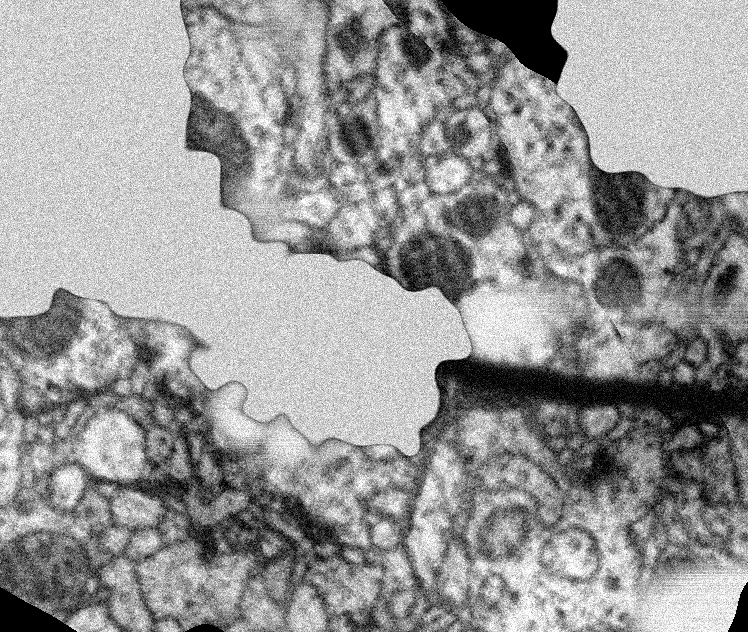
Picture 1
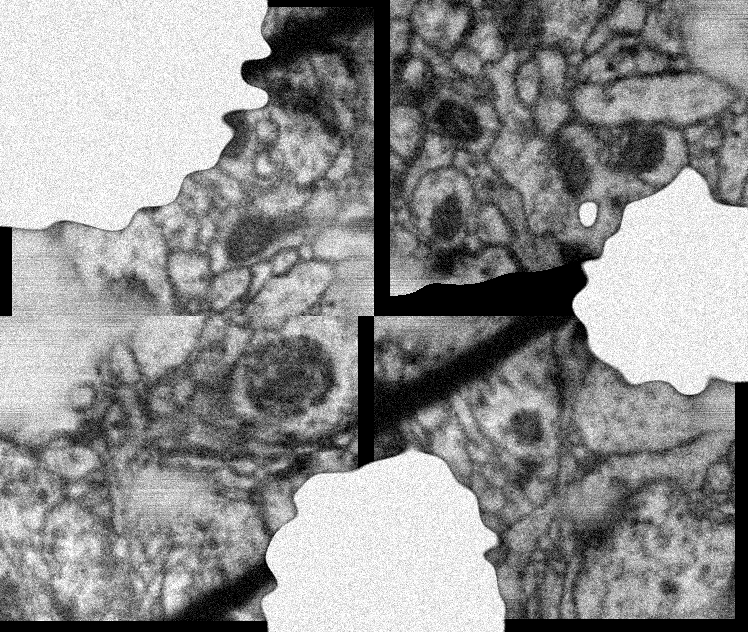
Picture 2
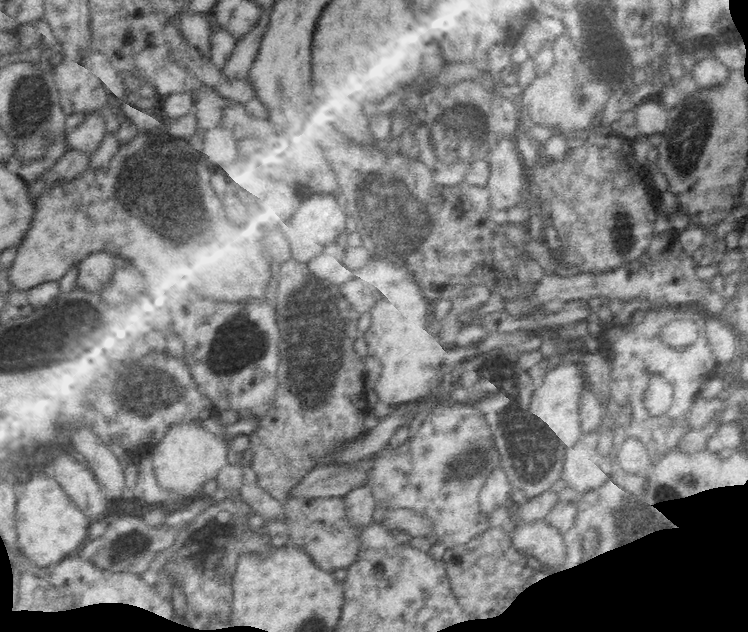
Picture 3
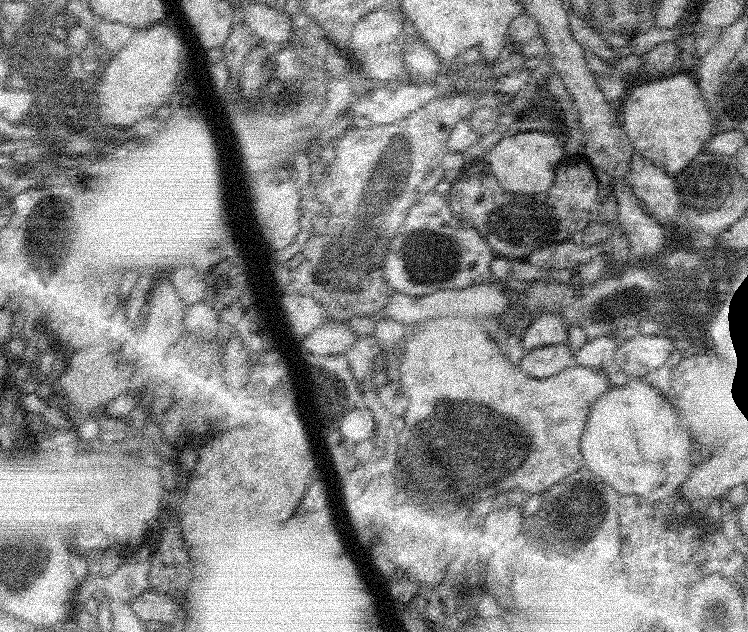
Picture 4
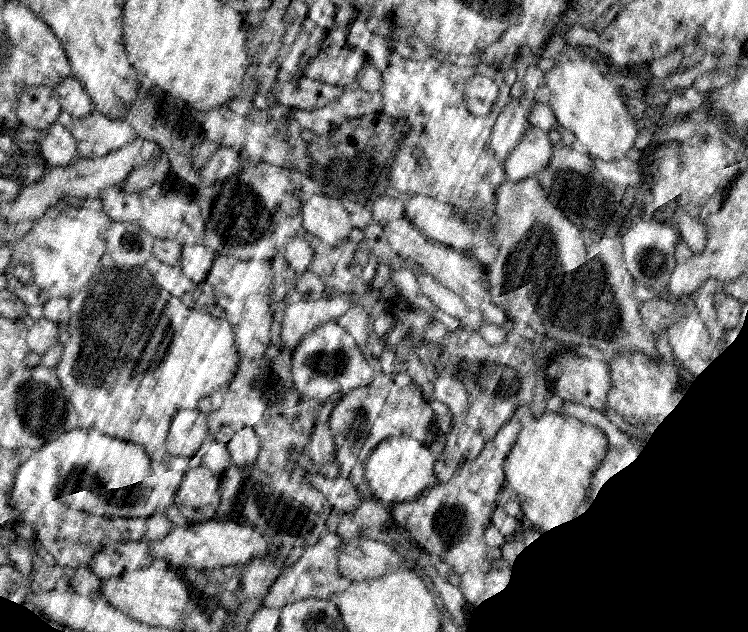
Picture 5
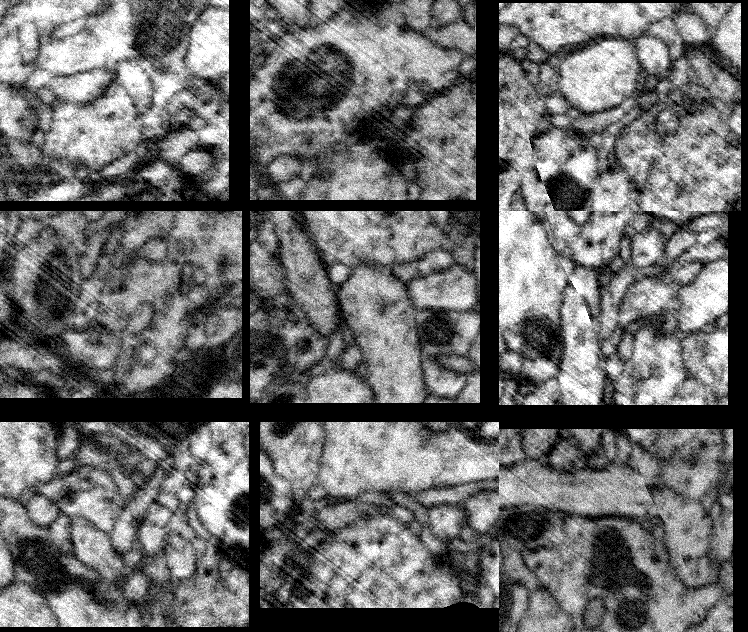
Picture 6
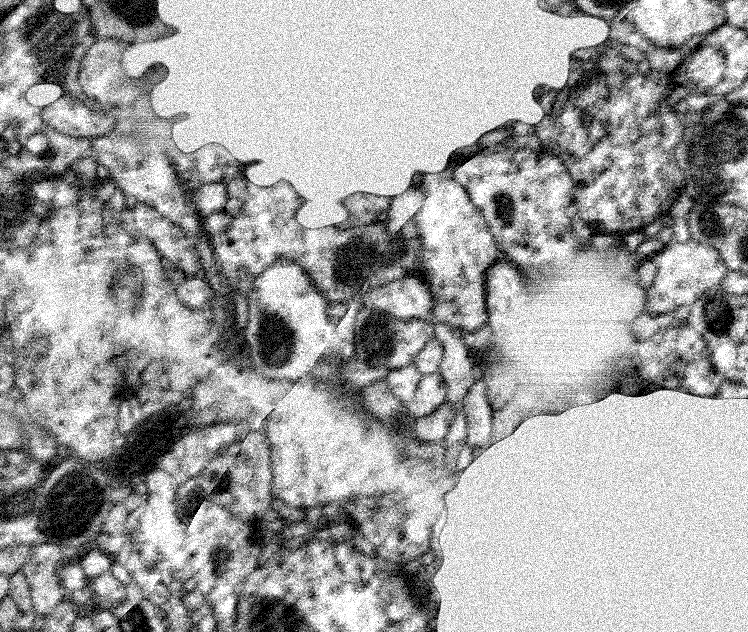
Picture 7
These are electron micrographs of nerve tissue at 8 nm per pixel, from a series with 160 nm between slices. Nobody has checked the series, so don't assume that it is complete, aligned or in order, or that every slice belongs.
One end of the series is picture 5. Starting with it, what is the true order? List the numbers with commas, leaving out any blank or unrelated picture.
5, 4, 3, 2, 6, 7, 1

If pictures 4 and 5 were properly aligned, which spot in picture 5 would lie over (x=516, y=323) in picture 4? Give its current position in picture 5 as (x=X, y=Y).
(x=229, y=423)

